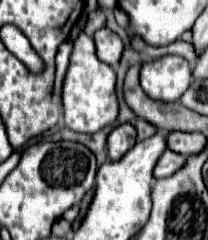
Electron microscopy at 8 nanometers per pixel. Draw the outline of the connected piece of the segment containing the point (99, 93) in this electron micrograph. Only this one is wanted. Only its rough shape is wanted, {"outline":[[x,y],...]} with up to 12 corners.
{"outline":[[93,38],[73,40],[63,124],[99,132],[119,114],[115,72]]}

